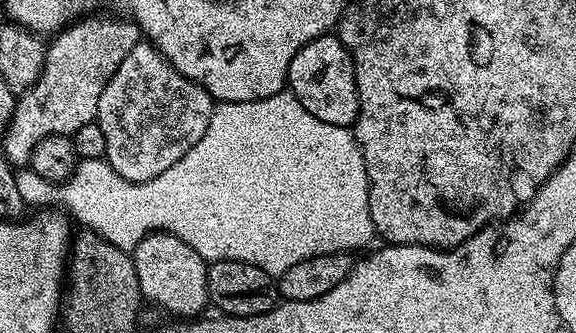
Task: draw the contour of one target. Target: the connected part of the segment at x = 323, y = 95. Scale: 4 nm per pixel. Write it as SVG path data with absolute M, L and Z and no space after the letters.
M326 34L315 38L307 46L291 58L288 91L319 118L319 122L331 122L331 126L349 128L357 122L357 83L353 58L343 46L341 37L336 34Z

